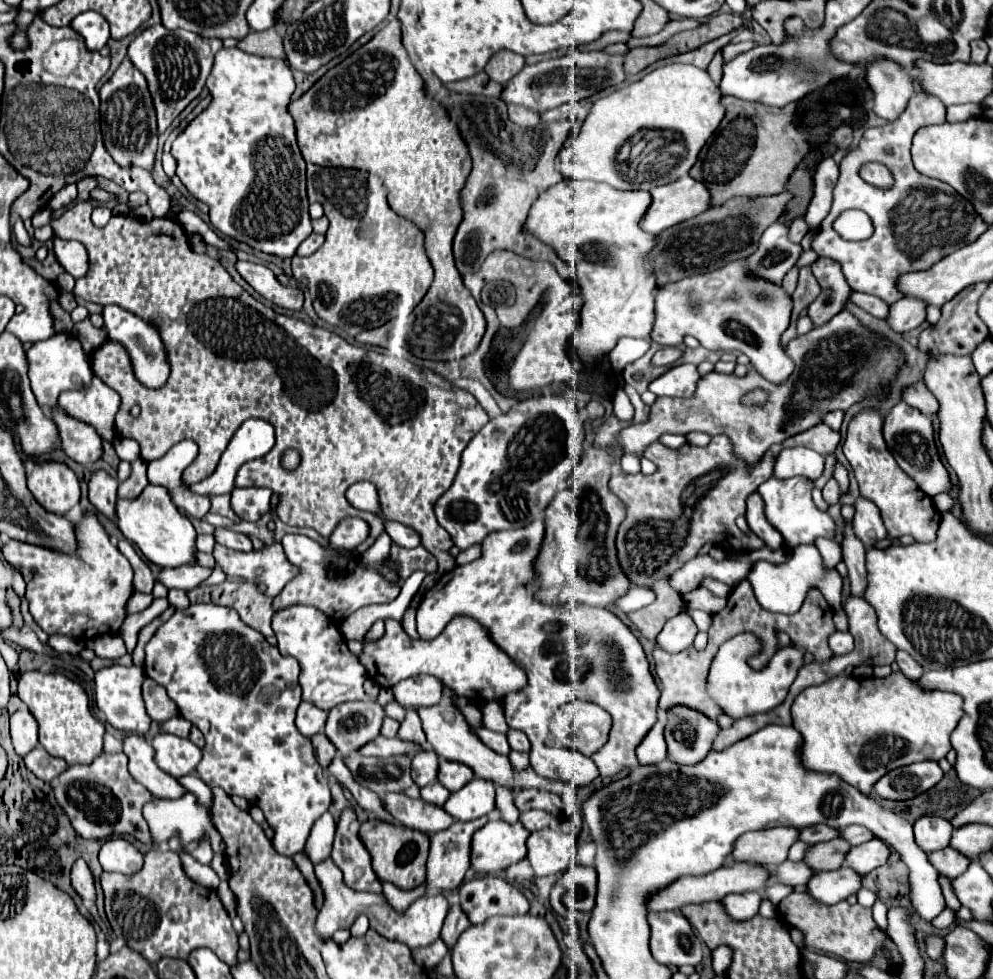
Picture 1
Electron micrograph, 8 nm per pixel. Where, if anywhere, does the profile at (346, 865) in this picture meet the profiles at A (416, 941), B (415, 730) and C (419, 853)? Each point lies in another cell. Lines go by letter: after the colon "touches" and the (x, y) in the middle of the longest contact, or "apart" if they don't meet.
A: touches (346, 884)
B: apart
C: touches (370, 856)

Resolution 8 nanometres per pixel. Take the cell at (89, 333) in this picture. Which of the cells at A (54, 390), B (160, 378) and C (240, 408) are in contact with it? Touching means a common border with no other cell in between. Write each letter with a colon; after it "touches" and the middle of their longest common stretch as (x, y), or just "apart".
A: touches (80, 343)
B: touches (106, 332)
C: touches (98, 346)

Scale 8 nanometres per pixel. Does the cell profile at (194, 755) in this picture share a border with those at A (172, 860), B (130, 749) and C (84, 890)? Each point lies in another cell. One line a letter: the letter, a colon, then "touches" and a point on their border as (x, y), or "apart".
A: apart
B: touches (160, 766)
C: apart

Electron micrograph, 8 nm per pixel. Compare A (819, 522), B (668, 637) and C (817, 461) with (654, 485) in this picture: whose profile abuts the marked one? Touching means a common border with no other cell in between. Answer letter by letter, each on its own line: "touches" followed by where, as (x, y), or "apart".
A: touches (763, 482)
B: touches (670, 618)
C: touches (814, 450)

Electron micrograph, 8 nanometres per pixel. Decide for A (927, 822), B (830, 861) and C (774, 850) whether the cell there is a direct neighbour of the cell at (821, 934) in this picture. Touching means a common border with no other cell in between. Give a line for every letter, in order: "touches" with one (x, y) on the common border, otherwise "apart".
A: apart
B: apart
C: apart

